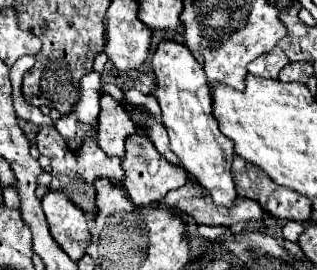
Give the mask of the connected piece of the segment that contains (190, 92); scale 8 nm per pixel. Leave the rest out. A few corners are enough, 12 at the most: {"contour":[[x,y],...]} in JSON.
{"contour":[[164,40],[152,56],[170,148],[218,206],[238,198],[232,140],[206,74]]}

